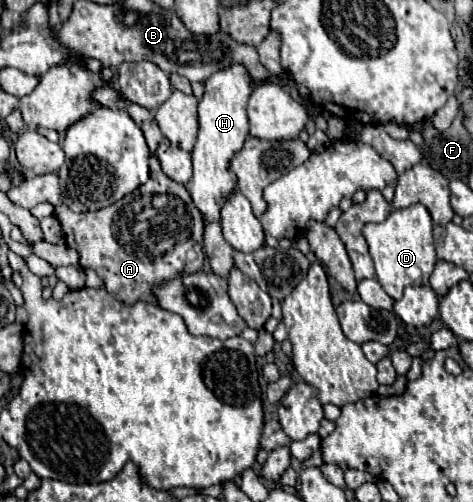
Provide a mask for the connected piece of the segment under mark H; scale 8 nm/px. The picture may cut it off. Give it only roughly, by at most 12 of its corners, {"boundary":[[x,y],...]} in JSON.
{"boundary":[[242,64],[204,82],[186,188],[206,222],[236,192],[248,138]]}

